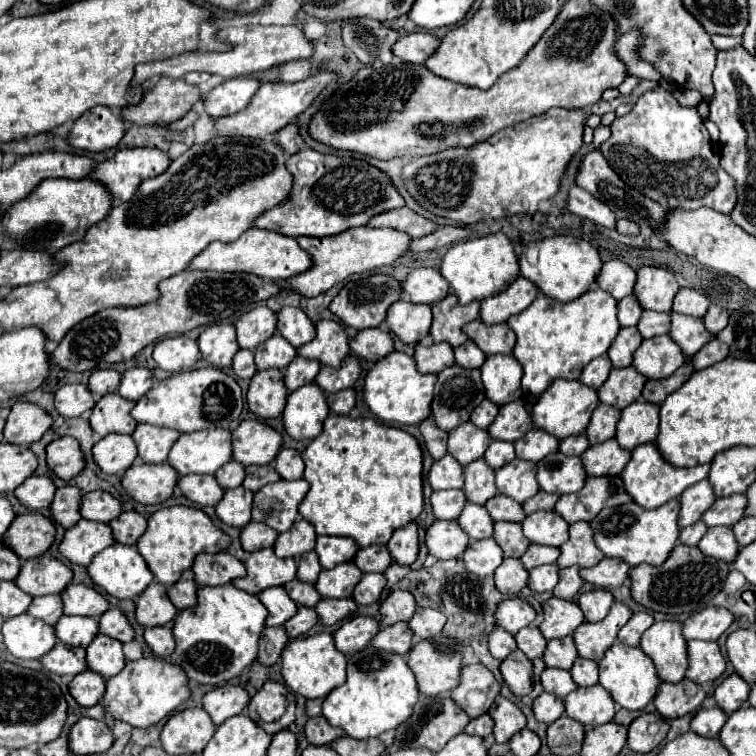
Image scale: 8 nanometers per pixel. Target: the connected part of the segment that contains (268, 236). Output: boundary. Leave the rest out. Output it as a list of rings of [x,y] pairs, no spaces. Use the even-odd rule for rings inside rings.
[[[249,228],[233,242],[213,242],[189,264],[189,270],[215,270],[215,272],[247,272],[263,280],[279,280],[301,274],[311,266],[309,254],[297,244],[295,238],[287,238],[277,232]]]

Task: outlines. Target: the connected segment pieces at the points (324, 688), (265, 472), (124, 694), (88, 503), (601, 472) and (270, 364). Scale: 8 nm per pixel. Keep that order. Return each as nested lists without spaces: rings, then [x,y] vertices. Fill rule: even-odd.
[[[321,632],[307,638],[295,638],[289,642],[281,656],[281,672],[285,684],[305,698],[325,698],[331,690],[345,682],[347,656],[335,648],[335,640],[329,632]]]
[[[265,464],[265,466],[249,466],[247,468],[247,478],[243,482],[243,486],[247,490],[257,492],[259,488],[263,488],[269,482],[277,482],[281,480],[279,474],[275,474],[275,466],[273,464]]]
[[[155,656],[141,658],[135,662],[127,662],[125,668],[107,680],[107,692],[101,700],[105,706],[105,712],[109,712],[113,718],[123,720],[137,728],[147,728],[169,716],[173,710],[177,710],[183,702],[189,700],[191,690],[187,686],[187,674],[183,668],[167,662],[167,660],[155,660]]]
[[[95,490],[83,496],[83,504],[81,504],[83,518],[93,522],[111,522],[119,514],[121,514],[121,502],[109,492]]]
[[[611,438],[607,442],[589,446],[581,458],[589,476],[615,476],[621,474],[621,470],[627,466],[631,452],[619,448],[619,442]]]
[[[273,334],[269,340],[257,346],[255,350],[255,364],[257,370],[269,370],[269,368],[287,368],[287,364],[297,356],[297,350],[283,340],[283,336]]]

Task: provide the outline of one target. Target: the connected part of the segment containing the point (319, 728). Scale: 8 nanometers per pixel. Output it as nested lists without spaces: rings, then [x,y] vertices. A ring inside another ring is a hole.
[[[317,716],[317,718],[309,718],[307,720],[305,734],[307,734],[309,744],[323,746],[323,744],[331,744],[333,740],[341,738],[343,736],[343,730],[327,724],[327,718],[325,716]]]

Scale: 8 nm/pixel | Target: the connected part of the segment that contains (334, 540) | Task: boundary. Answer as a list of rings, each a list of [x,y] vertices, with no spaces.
[[[319,536],[315,552],[319,554],[319,562],[323,568],[333,568],[341,562],[349,562],[355,558],[359,544],[355,540],[347,540],[345,536]]]

